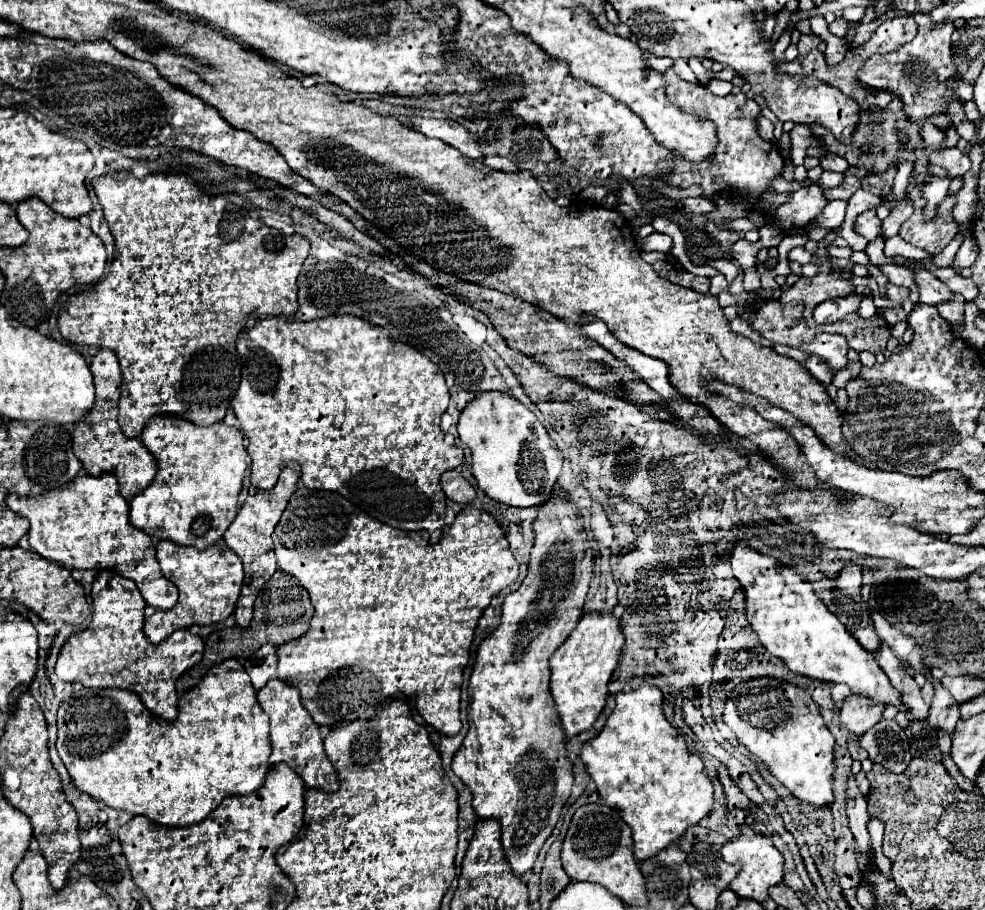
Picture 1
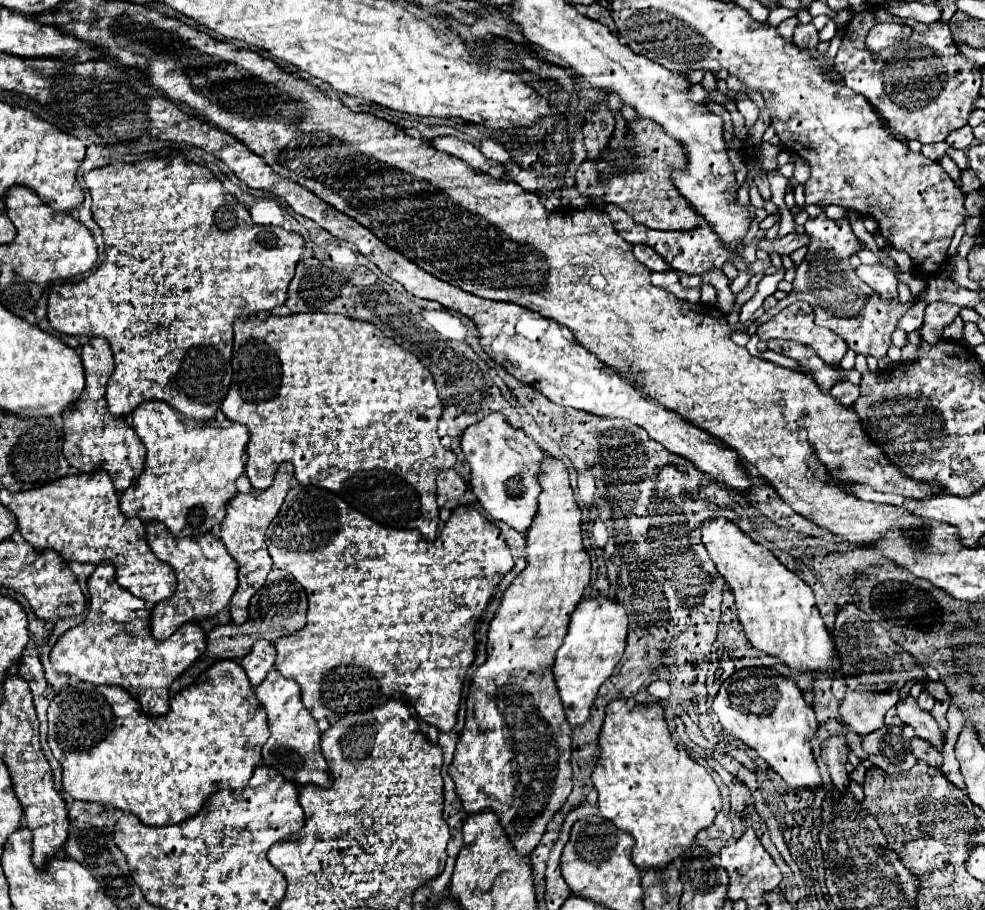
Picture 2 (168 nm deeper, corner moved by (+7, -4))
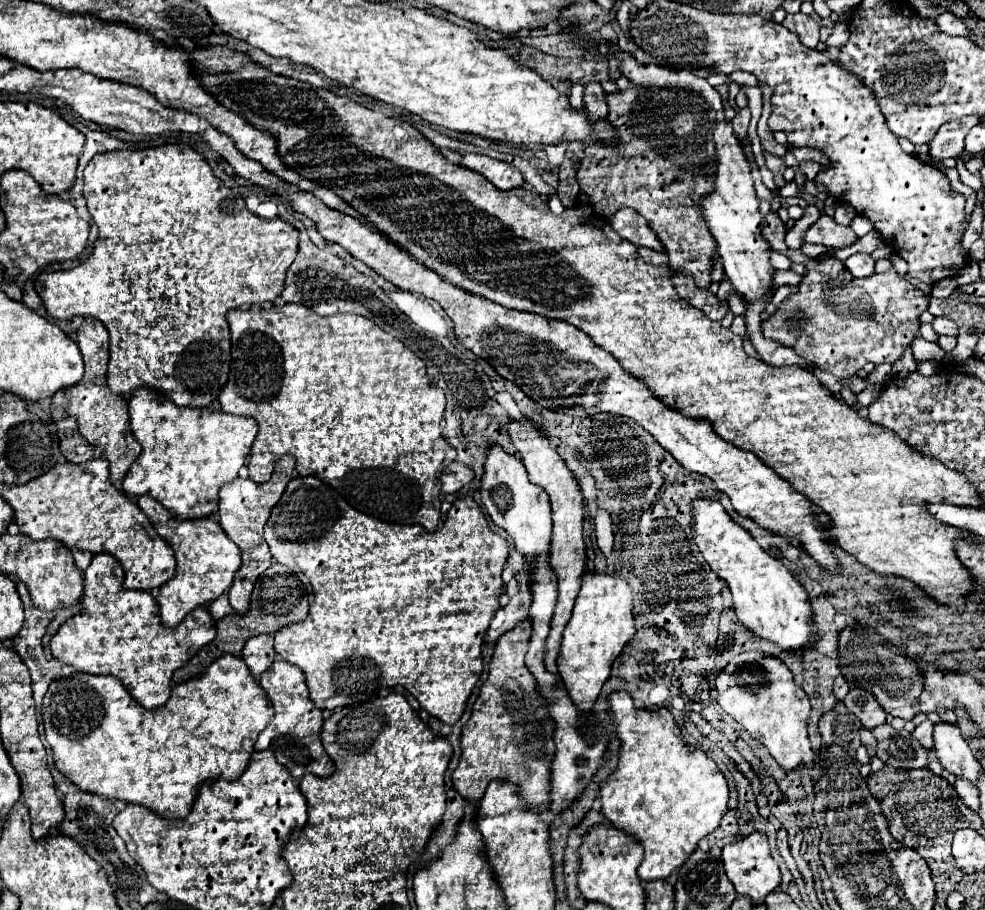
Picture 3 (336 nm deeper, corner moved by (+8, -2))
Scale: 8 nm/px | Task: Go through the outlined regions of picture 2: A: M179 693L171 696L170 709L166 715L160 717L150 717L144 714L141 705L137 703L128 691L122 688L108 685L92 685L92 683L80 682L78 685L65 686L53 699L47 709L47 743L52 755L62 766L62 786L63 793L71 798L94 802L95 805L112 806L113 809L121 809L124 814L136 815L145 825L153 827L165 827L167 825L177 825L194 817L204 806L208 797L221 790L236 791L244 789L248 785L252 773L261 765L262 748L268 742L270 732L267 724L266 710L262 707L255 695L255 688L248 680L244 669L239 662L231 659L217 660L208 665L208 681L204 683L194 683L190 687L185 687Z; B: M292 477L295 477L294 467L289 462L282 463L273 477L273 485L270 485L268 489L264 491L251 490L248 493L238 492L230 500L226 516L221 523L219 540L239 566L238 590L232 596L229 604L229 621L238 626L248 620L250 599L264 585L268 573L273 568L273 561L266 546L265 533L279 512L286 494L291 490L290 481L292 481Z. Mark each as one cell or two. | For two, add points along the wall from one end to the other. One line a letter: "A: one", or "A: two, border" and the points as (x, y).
A: one
B: one

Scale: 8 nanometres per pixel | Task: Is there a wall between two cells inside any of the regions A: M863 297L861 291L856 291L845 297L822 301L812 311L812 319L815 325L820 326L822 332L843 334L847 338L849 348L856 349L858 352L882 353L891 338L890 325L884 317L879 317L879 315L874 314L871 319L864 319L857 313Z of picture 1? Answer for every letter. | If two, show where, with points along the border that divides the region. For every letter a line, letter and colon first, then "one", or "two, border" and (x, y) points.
A: two, border (856, 312), (847, 313), (838, 320), (824, 322), (820, 326)

